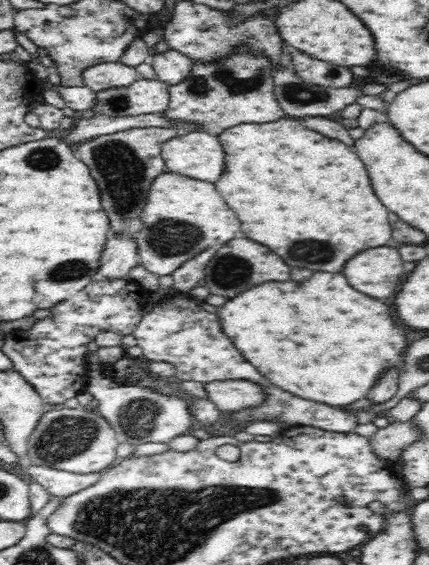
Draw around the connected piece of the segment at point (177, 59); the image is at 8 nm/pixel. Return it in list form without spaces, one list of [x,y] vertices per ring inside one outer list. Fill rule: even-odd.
[[[174,49],[156,53],[151,60],[154,72],[158,76],[157,79],[163,83],[168,83],[168,86],[184,80],[190,74],[194,63],[190,57]]]

